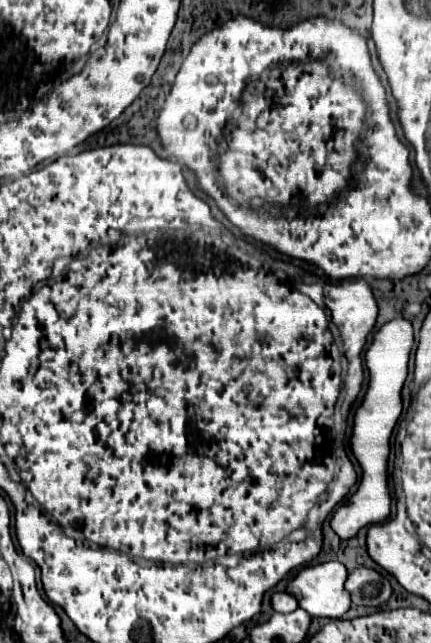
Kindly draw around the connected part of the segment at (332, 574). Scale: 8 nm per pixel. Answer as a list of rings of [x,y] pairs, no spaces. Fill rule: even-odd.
[[[322,562],[302,568],[286,586],[286,592],[298,600],[298,606],[316,618],[340,618],[350,608],[350,594],[344,588],[348,570],[340,562]]]

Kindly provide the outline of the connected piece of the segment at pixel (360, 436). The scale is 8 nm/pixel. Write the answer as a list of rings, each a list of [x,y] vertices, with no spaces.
[[[404,318],[390,320],[376,334],[374,342],[364,354],[366,368],[370,372],[368,390],[362,404],[354,412],[354,426],[350,436],[350,450],[362,466],[362,482],[358,490],[334,510],[330,526],[342,538],[350,540],[360,528],[384,522],[390,516],[390,492],[388,492],[388,456],[390,456],[390,436],[402,414],[402,386],[408,374],[408,358],[414,346],[412,324]]]

